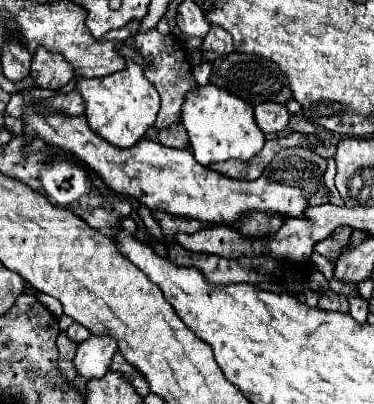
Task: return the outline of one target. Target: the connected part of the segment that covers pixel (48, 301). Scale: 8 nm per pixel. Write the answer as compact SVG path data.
M38 294L38 300L40 302L44 302L46 306L48 306L48 310L56 316L56 318L60 318L62 316L62 304L60 304L60 300L58 298L52 298L52 296L48 296L48 294Z

